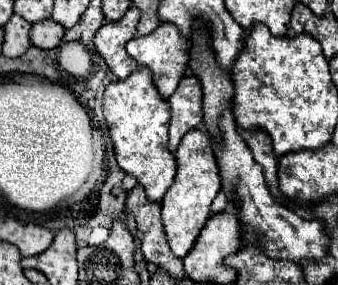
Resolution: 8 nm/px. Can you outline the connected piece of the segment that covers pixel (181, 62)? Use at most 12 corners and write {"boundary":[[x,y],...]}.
{"boundary":[[162,23],[126,51],[152,71],[162,99],[188,67],[180,31]]}

